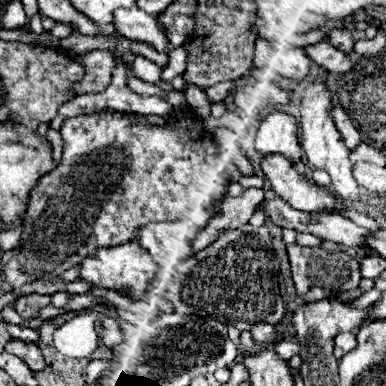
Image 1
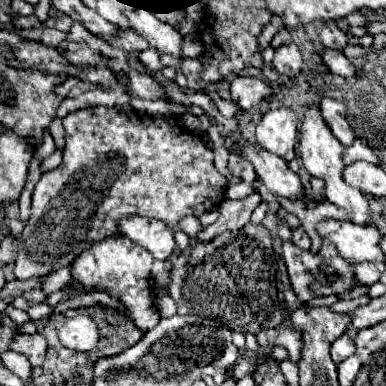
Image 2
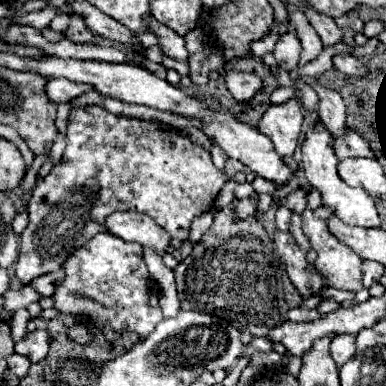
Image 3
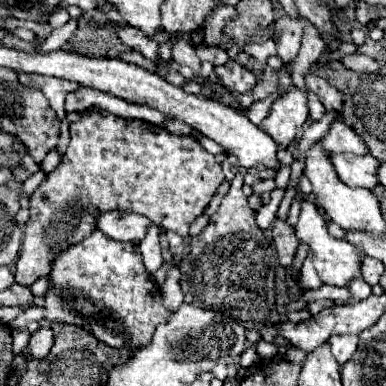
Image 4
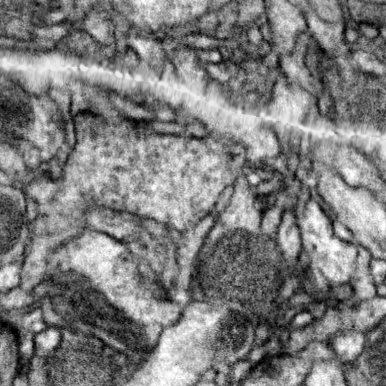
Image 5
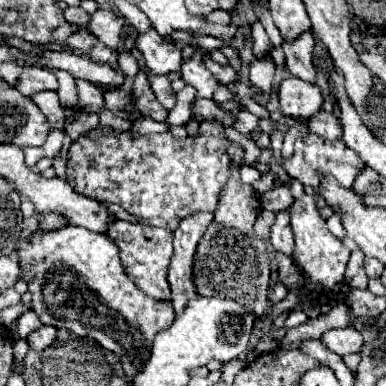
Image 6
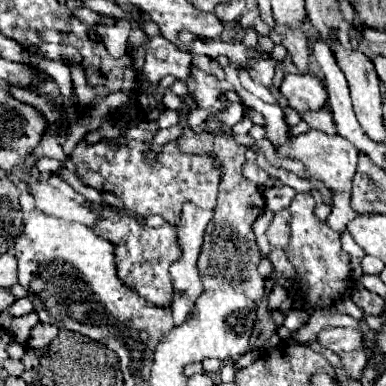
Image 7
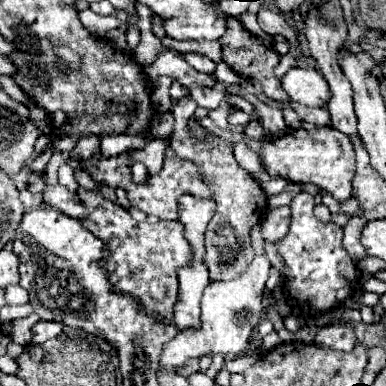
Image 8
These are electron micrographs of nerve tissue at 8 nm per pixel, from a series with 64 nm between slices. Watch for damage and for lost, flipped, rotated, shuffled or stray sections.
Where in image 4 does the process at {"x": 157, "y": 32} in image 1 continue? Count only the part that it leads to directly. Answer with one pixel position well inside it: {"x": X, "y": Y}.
{"x": 183, "y": 54}

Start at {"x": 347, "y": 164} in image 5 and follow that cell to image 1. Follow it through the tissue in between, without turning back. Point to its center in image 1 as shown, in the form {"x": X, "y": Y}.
{"x": 371, "y": 177}

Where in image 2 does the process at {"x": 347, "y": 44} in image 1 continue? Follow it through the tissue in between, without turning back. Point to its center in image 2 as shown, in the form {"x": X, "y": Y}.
{"x": 331, "y": 36}

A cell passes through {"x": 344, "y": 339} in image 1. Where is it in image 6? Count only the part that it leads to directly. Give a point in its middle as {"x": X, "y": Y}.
{"x": 347, "y": 341}

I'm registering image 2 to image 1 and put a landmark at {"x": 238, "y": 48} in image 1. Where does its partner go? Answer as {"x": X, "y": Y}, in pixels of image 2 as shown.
{"x": 240, "y": 44}

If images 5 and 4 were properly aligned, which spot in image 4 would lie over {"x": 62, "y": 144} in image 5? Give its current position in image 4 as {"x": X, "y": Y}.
{"x": 56, "y": 143}

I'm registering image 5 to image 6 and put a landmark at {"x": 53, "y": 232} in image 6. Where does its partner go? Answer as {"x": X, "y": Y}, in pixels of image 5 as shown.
{"x": 59, "y": 233}

